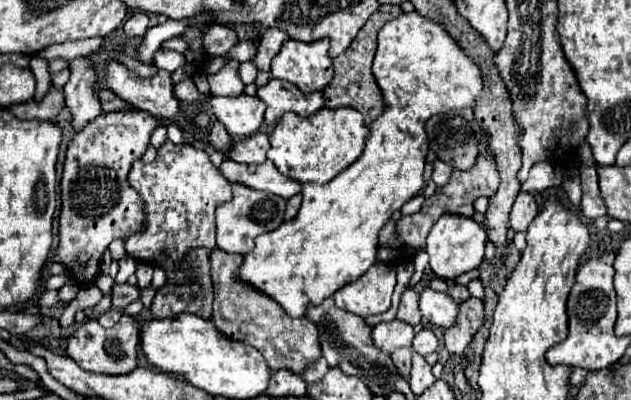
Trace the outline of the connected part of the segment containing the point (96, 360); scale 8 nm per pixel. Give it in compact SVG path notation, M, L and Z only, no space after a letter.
M126 312L118 320L118 324L112 326L112 328L102 328L94 318L90 318L84 324L80 324L80 328L68 340L68 350L66 352L86 372L94 372L94 374L128 374L138 364L138 356L136 356L138 330L140 330L140 326Z

